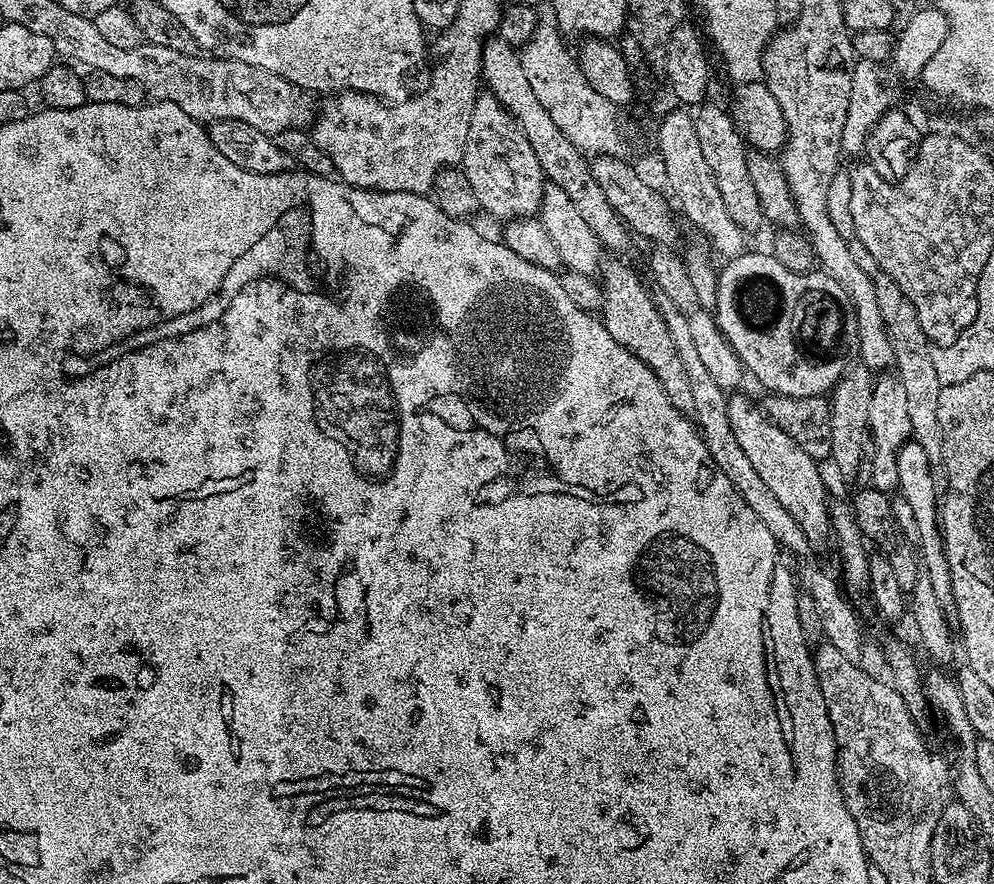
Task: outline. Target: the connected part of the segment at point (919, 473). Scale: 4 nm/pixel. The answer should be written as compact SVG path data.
M911 439L902 446L898 454L898 480L900 487L898 494L914 510L914 519L918 525L918 556L922 565L930 574L931 585L934 586L935 597L945 610L953 607L952 578L950 576L950 562L944 553L944 533L940 527L940 508L938 507L938 488L936 492L937 473L930 466L926 458L926 450L917 440Z

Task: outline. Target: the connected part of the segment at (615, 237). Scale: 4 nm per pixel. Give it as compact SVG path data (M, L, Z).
M489 38L484 41L480 71L487 91L496 96L498 102L502 102L504 109L516 120L522 134L526 134L526 142L530 142L530 150L534 150L547 183L566 190L570 202L574 202L574 207L582 213L582 218L586 218L590 230L594 230L605 249L610 252L626 251L628 236L630 237L628 225L620 219L614 206L606 202L606 194L602 194L602 186L598 186L585 153L576 149L574 142L570 142L570 138L566 138L566 134L558 130L554 118L546 114L546 109L542 107L542 102L538 102L534 90L530 90L530 82L526 82L526 70L522 70L520 52L511 48L504 40Z

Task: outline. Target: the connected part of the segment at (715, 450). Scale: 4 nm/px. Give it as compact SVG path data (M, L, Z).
M668 310L664 312L664 321L670 330L670 339L674 341L674 350L678 350L678 358L682 358L682 367L686 369L686 379L690 381L690 394L694 401L690 413L691 419L700 429L700 436L704 439L704 445L710 454L712 463L716 466L717 473L730 478L730 486L734 486L742 502L746 502L746 506L750 506L750 510L758 514L758 518L766 525L766 530L774 534L776 543L785 553L793 552L796 556L806 555L807 552L810 552L806 534L802 534L802 528L798 526L798 522L794 522L794 518L790 518L790 514L783 509L782 502L774 498L774 493L767 488L766 482L762 482L758 470L754 470L750 458L746 458L742 446L738 446L738 438L734 438L734 426L730 426L728 410L729 393L722 386L718 386L718 382L714 382L714 377L706 371L706 365L700 361L690 335L687 315L680 310Z

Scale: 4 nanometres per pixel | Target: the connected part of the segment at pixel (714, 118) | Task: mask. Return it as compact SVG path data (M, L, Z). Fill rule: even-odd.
M705 102L695 109L694 119L698 130L698 146L706 158L706 166L710 166L710 174L714 174L714 182L718 182L718 194L722 194L722 202L726 202L726 210L730 218L745 230L756 228L765 223L764 212L759 204L758 194L754 190L754 182L750 180L747 169L747 156L744 137L732 120L732 113L727 107L719 108L713 102Z

